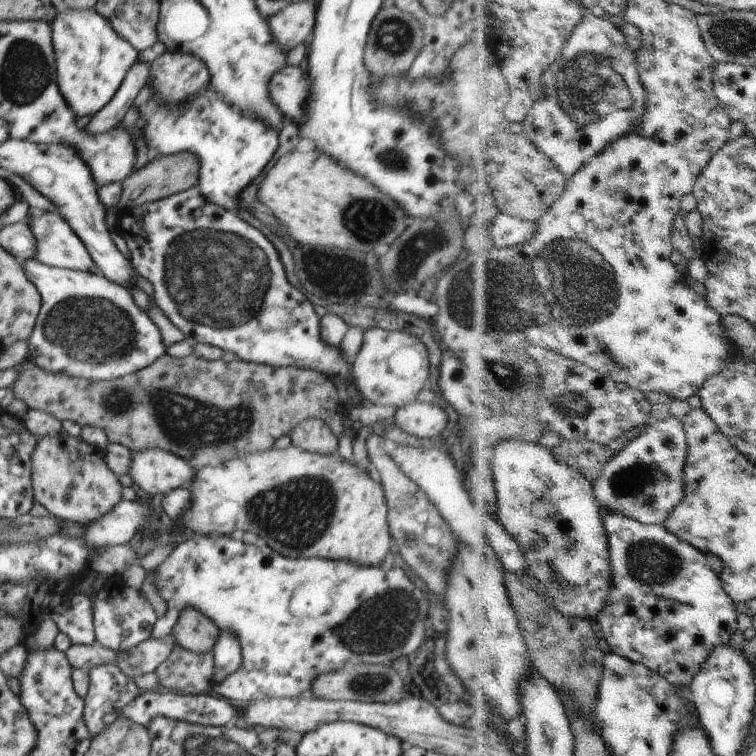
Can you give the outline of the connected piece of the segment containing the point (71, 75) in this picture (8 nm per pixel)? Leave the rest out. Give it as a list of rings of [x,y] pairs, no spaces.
[[[96,8],[58,12],[49,25],[61,96],[78,119],[102,110],[120,89],[128,70],[139,60],[138,50],[122,38]]]

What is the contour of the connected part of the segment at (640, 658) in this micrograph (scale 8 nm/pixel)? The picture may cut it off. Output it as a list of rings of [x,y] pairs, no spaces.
[[[604,513],[606,528],[609,531],[609,538],[611,540],[611,551],[613,552],[613,572],[614,572],[614,590],[610,594],[610,602],[606,602],[604,612],[600,614],[599,624],[601,625],[601,633],[605,635],[605,639],[613,653],[621,655],[624,658],[632,660],[634,663],[641,663],[648,666],[651,670],[662,674],[664,678],[670,680],[674,686],[678,688],[688,689],[701,673],[701,669],[709,661],[713,650],[728,644],[734,638],[740,629],[739,620],[741,618],[740,612],[736,610],[736,602],[732,595],[725,590],[725,584],[722,583],[721,576],[716,574],[710,567],[708,556],[700,548],[686,542],[684,538],[680,538],[678,534],[674,534],[672,530],[662,524],[646,524],[636,520],[636,518],[628,518],[626,514],[620,513]]]

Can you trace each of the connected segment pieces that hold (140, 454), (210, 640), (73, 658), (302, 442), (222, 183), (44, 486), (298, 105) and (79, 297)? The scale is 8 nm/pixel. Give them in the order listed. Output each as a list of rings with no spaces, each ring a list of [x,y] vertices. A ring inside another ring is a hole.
[[[166,449],[132,451],[131,471],[140,493],[167,495],[170,491],[190,486],[195,479],[195,465]]]
[[[192,605],[181,610],[171,634],[180,647],[192,652],[212,652],[219,635],[216,623]]]
[[[96,641],[92,646],[88,645],[70,645],[70,648],[63,652],[67,661],[74,669],[89,671],[98,665],[106,663],[117,664],[119,652],[107,649]]]
[[[320,418],[304,420],[288,435],[291,444],[302,450],[325,455],[337,452],[338,436]]]
[[[150,80],[142,86],[142,90],[138,92],[138,96],[134,98],[132,107],[136,108],[139,113],[139,123],[143,137],[151,152],[151,156],[172,155],[180,152],[190,152],[194,154],[199,162],[197,186],[200,193],[206,200],[214,202],[217,206],[230,210],[238,208],[240,202],[240,192],[254,182],[254,178],[260,176],[260,172],[266,168],[268,160],[272,160],[272,156],[278,150],[278,132],[270,130],[266,124],[242,116],[238,110],[234,110],[232,106],[228,106],[228,102],[224,104],[210,88],[200,94],[198,98],[192,100],[192,96],[176,106],[170,106],[168,102],[164,102],[156,92],[154,86],[150,84]]]
[[[29,409],[22,423],[27,431],[38,436],[31,454],[33,499],[50,514],[68,512],[59,518],[84,525],[108,514],[122,500],[123,486],[119,476],[107,467],[105,450],[70,436],[52,414],[40,410]]]
[[[286,66],[276,72],[270,82],[270,96],[290,120],[302,120],[302,106],[306,104],[306,72],[298,66]]]
[[[38,260],[21,262],[26,278],[41,295],[41,310],[28,342],[28,359],[50,373],[68,374],[90,381],[113,380],[132,374],[166,354],[158,326],[136,306],[132,294],[103,275],[89,271],[46,266]]]

